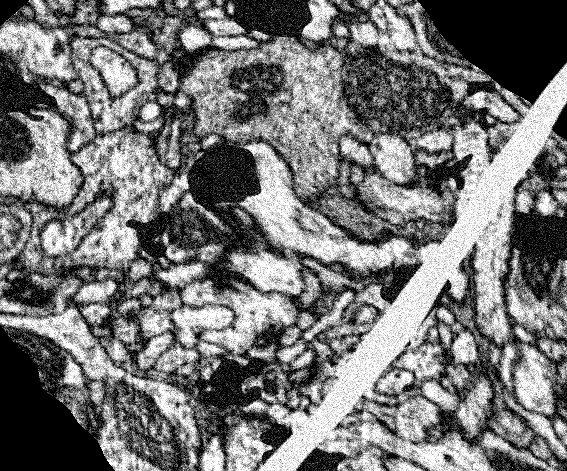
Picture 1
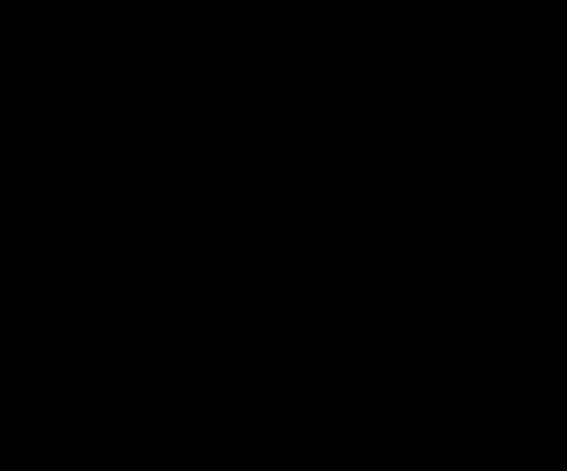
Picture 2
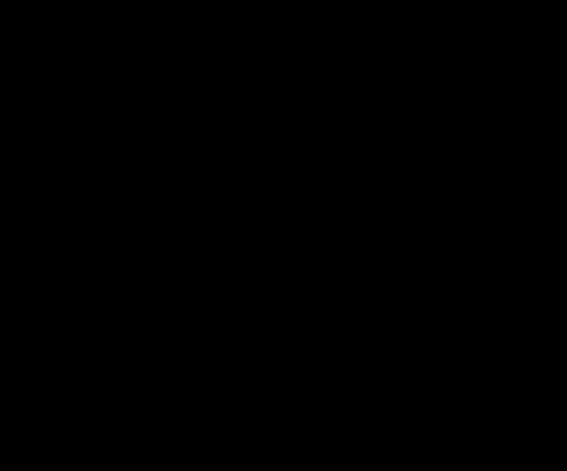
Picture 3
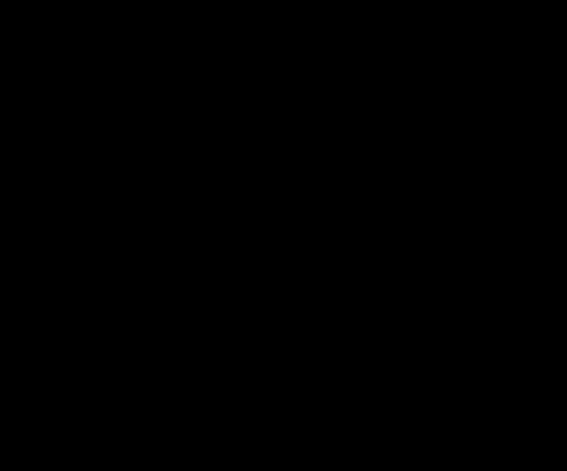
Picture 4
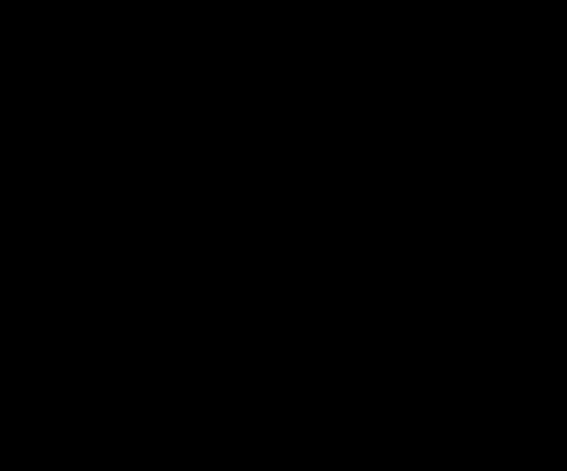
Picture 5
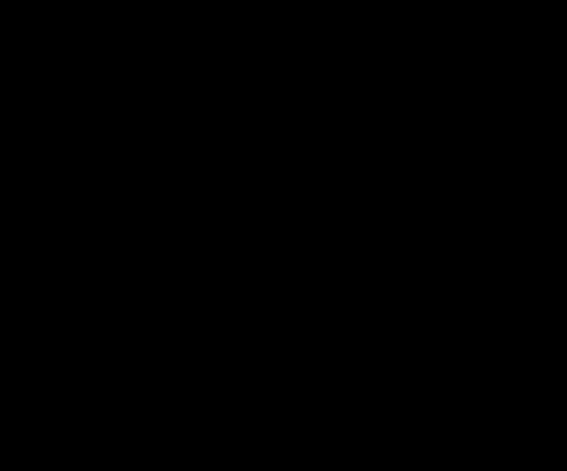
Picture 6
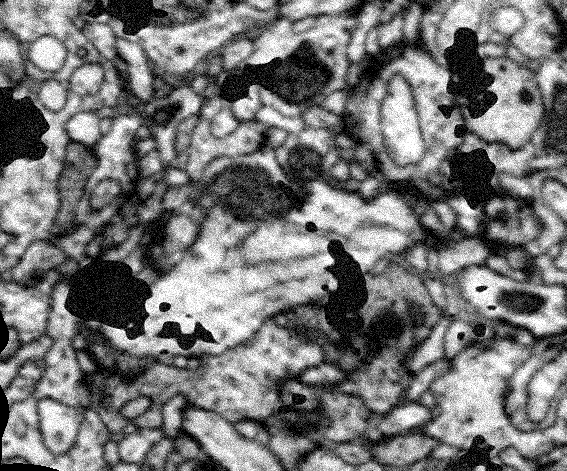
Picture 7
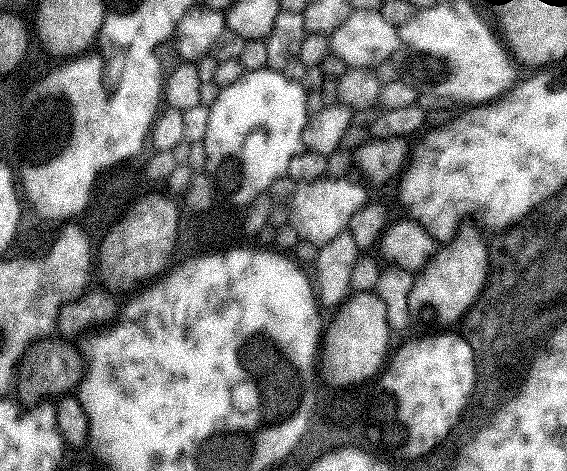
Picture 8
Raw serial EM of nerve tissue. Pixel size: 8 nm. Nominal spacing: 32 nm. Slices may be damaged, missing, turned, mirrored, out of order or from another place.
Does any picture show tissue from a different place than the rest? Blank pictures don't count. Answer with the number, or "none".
8

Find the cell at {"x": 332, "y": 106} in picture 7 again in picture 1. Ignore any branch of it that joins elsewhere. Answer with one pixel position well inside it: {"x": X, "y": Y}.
{"x": 140, "y": 267}

